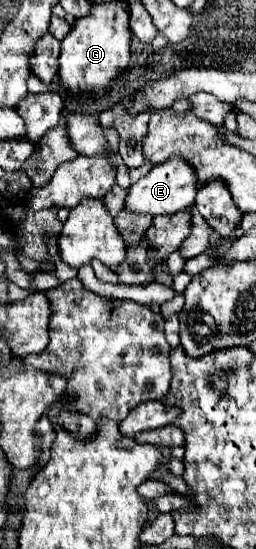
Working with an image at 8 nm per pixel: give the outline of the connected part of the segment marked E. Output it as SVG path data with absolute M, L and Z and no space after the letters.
M173 155L173 159L159 163L145 177L141 177L137 183L131 185L129 195L125 199L125 207L133 213L149 213L153 217L163 213L169 215L193 205L195 195L197 195L197 175L193 175L193 167L189 167L189 163Z

